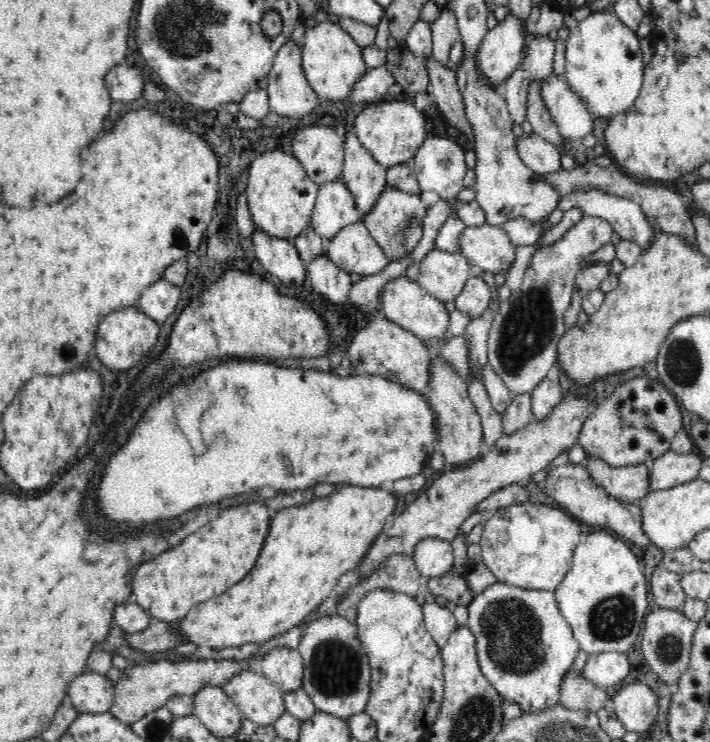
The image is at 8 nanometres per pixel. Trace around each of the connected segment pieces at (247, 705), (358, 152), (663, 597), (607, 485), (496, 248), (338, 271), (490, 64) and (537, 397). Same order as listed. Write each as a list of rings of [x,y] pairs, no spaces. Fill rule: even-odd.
[[[242,671],[222,688],[239,708],[243,719],[257,726],[273,725],[282,714],[287,713],[283,691],[262,673]]]
[[[346,134],[344,166],[340,181],[346,185],[356,200],[356,209],[362,220],[387,188],[387,169],[362,146],[354,134]]]
[[[661,566],[656,567],[652,571],[650,592],[652,592],[654,602],[658,607],[680,610],[686,598],[679,581],[680,577],[676,572],[668,571]]]
[[[590,454],[587,459],[585,466],[592,480],[610,496],[628,504],[638,504],[650,492],[649,464],[612,467]]]
[[[484,223],[479,227],[465,226],[460,236],[460,255],[469,264],[494,274],[512,267],[516,247],[502,227]]]
[[[327,254],[312,260],[307,267],[307,278],[311,287],[319,292],[330,304],[341,306],[349,300],[352,288],[350,273],[336,266]]]
[[[509,12],[477,46],[475,64],[496,92],[504,92],[505,80],[518,68],[528,33],[530,28]]]
[[[554,374],[544,378],[530,393],[531,418],[538,421],[546,420],[550,412],[562,399],[562,389],[558,383],[558,377]]]

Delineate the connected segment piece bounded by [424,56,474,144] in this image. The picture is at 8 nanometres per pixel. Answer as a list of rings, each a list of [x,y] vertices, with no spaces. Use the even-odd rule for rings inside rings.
[[[433,56],[424,60],[428,71],[428,90],[431,102],[437,105],[447,122],[460,130],[467,140],[474,144],[474,131],[466,117],[466,105],[462,100],[462,91],[458,87],[454,71],[436,62]]]

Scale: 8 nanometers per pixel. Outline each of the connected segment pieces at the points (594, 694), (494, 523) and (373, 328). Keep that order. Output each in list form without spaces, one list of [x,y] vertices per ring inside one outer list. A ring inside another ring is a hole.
[[[571,674],[565,676],[559,691],[559,703],[567,710],[590,711],[597,713],[602,707],[609,707],[613,693],[610,690],[598,689],[584,675]]]
[[[523,502],[493,512],[484,522],[479,546],[483,562],[496,580],[531,591],[552,591],[572,566],[574,548],[582,540],[579,521],[563,509]]]
[[[372,320],[357,332],[350,342],[348,356],[359,373],[382,376],[404,388],[420,392],[426,392],[429,386],[431,358],[426,344],[415,334],[390,320]]]

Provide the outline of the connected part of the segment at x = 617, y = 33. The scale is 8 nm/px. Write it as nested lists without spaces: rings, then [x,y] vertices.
[[[591,12],[569,32],[565,49],[565,77],[570,90],[579,96],[587,111],[595,118],[612,119],[630,108],[638,98],[643,83],[642,50],[636,31],[630,30],[614,13]]]

